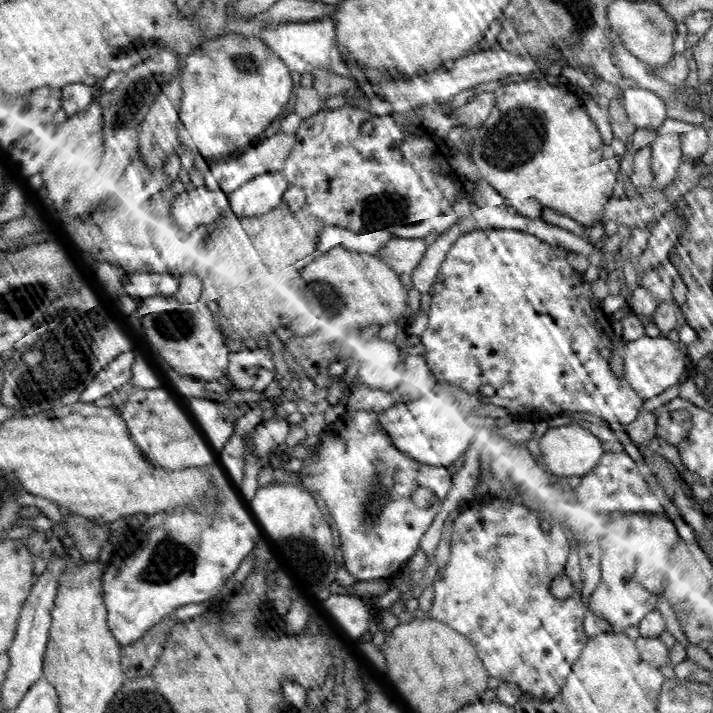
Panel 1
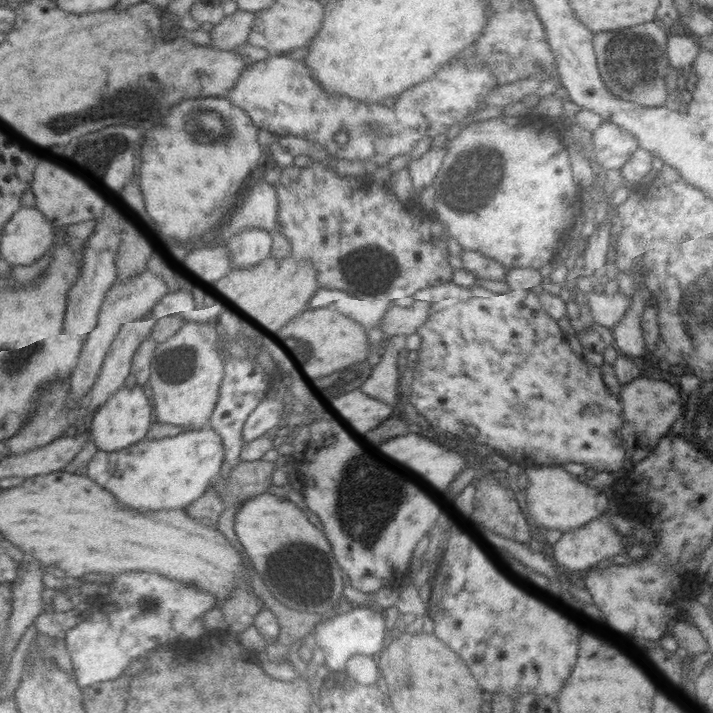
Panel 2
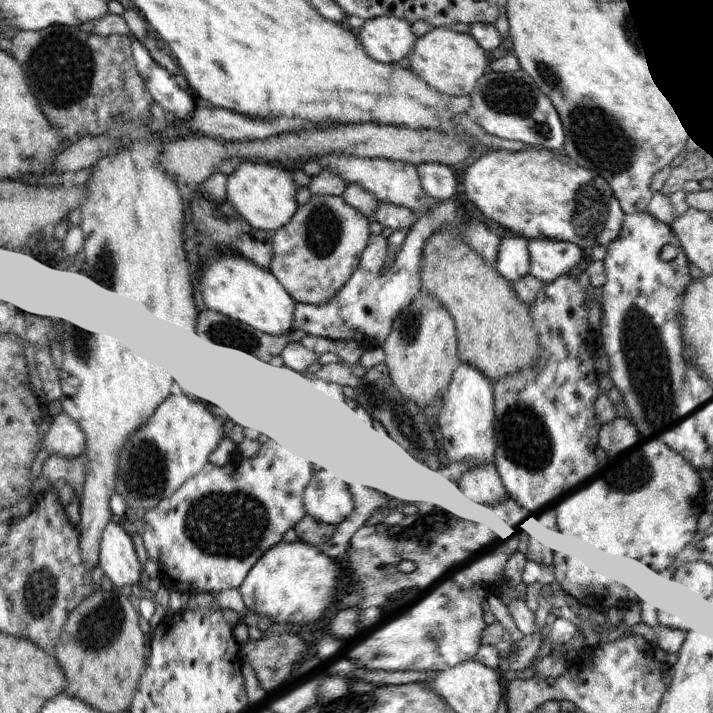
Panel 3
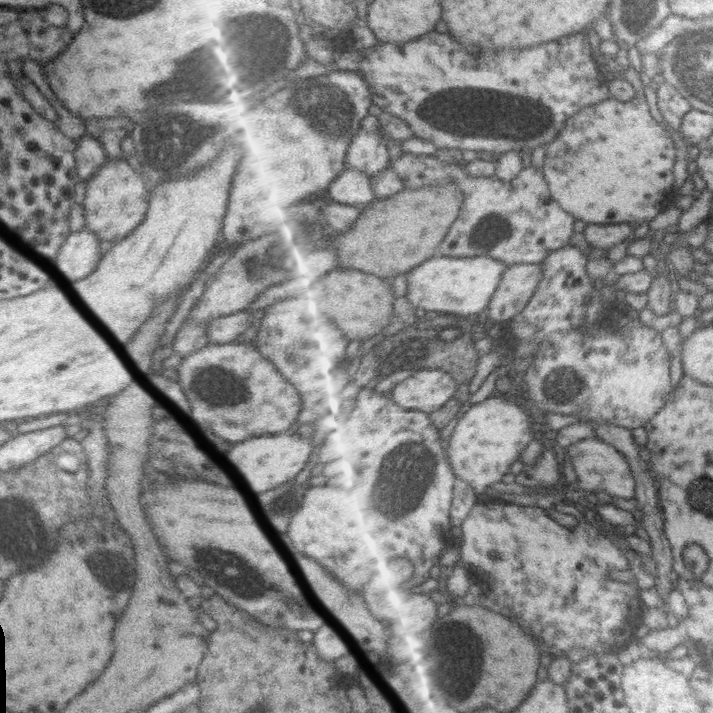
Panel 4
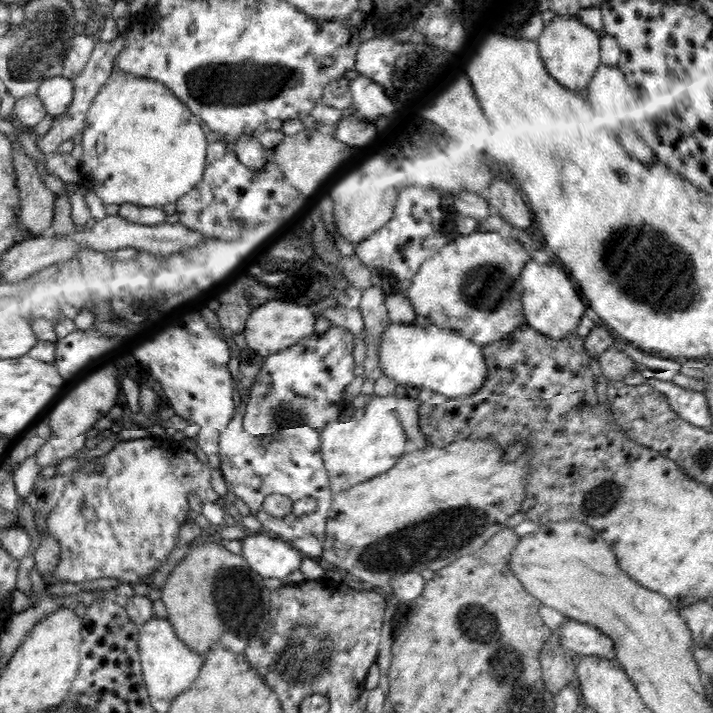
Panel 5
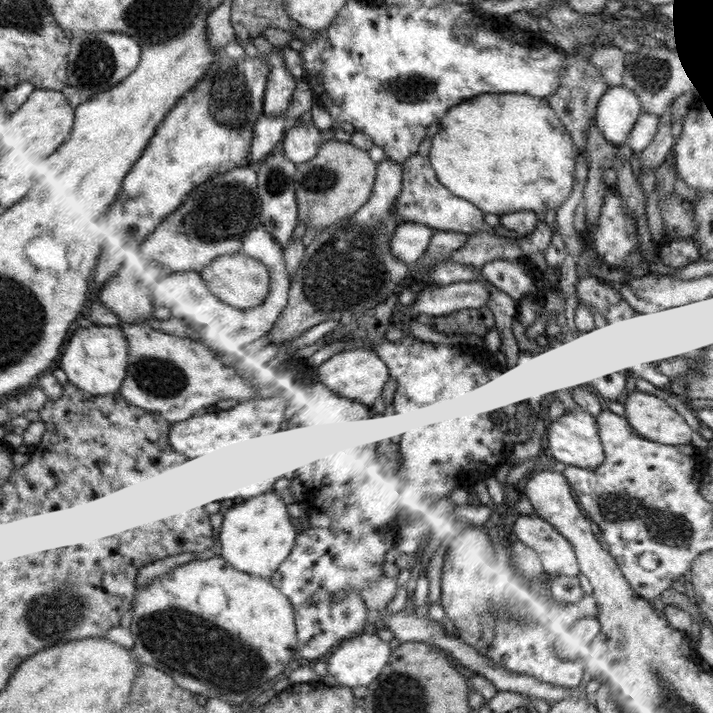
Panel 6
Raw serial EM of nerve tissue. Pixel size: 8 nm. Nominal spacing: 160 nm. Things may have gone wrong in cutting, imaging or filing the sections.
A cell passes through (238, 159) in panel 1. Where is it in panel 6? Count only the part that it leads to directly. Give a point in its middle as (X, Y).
(280, 86)

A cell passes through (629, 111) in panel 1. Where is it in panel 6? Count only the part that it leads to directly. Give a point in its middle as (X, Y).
(617, 112)

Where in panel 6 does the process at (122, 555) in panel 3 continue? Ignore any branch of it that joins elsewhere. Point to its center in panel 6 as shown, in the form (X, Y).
(358, 661)

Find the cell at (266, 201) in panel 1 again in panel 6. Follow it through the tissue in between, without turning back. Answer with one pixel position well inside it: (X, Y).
(269, 133)

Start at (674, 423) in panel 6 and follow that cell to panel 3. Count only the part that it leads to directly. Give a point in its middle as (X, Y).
(472, 689)

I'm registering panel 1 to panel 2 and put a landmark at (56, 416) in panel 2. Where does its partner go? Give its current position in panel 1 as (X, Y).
(92, 343)

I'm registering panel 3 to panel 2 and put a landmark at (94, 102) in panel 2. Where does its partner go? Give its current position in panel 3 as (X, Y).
(575, 97)

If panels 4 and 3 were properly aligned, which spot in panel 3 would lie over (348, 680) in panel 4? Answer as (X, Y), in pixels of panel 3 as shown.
(26, 476)

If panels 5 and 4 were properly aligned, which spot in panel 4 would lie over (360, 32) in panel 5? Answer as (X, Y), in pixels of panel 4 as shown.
(377, 63)

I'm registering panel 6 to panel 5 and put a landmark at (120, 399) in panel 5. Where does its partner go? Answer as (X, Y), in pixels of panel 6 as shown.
(509, 488)

